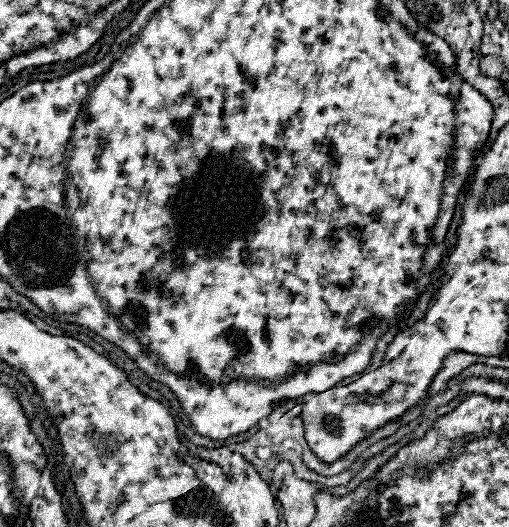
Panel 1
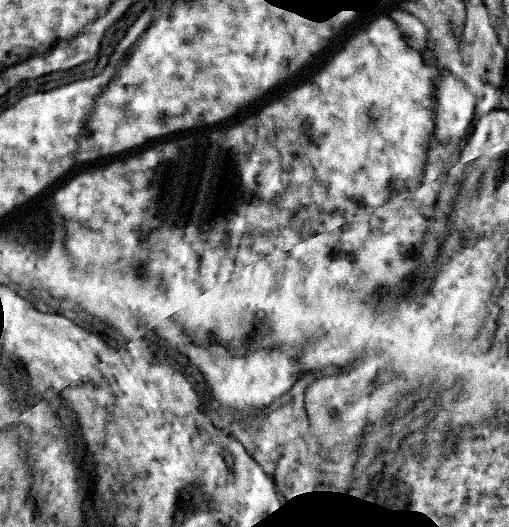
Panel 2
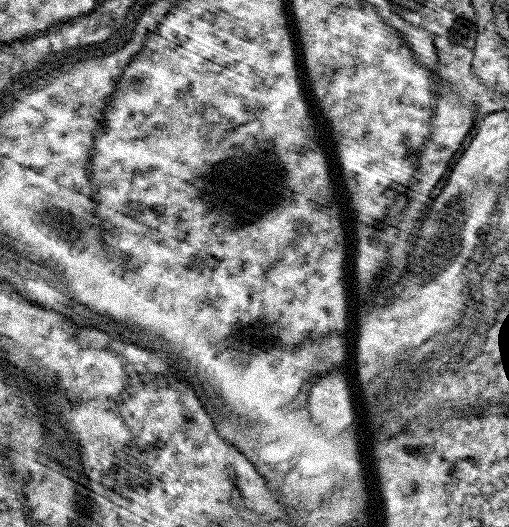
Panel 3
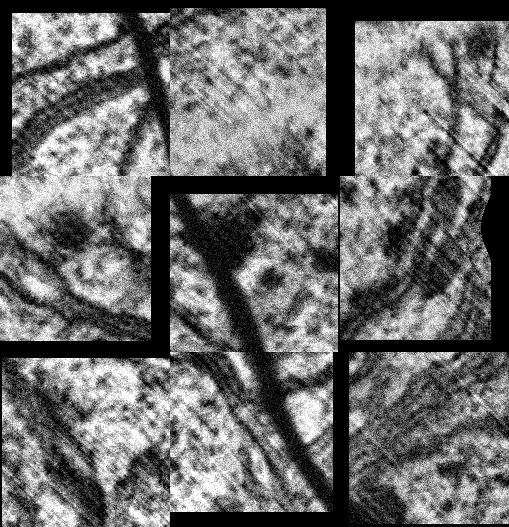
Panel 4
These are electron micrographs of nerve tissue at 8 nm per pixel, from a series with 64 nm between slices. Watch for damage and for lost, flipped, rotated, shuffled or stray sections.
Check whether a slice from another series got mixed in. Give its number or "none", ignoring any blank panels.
none

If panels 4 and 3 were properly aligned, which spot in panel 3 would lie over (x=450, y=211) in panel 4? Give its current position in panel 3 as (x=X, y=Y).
(x=457, y=235)

